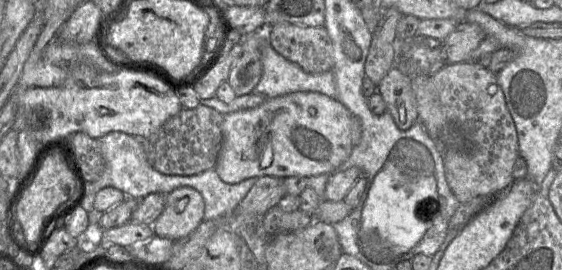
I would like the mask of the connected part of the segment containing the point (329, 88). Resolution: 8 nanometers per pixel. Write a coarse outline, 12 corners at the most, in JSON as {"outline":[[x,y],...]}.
{"outline":[[269,43],[253,94],[318,92],[336,98],[333,71],[310,74]]}

